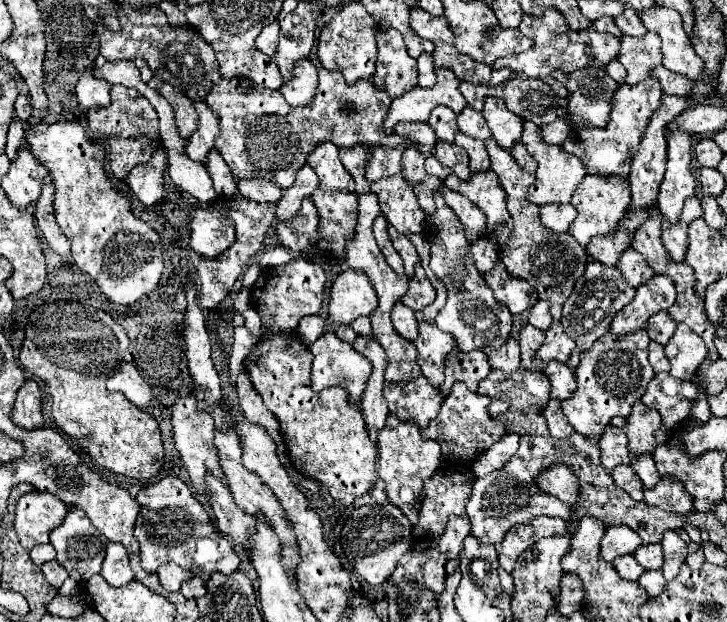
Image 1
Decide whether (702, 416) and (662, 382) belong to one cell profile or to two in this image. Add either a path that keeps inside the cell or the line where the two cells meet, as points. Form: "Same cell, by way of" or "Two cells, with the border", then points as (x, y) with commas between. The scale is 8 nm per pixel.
Two cells, with the border (690, 419), (692, 402), (695, 402), (699, 397), (698, 385)

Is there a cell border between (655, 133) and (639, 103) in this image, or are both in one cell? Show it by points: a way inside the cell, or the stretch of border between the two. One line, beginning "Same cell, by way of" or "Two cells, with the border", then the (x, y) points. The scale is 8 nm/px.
Two cells, with the border (629, 179), (632, 156), (637, 152), (640, 140), (648, 127), (652, 114), (655, 114), (655, 111), (662, 105), (663, 93)

